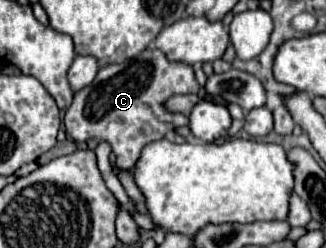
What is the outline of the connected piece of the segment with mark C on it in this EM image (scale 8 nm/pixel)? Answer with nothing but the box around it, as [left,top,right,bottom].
[64,46,200,170]

